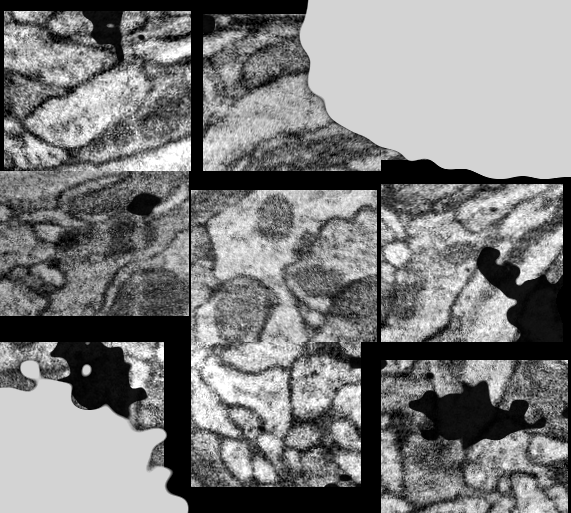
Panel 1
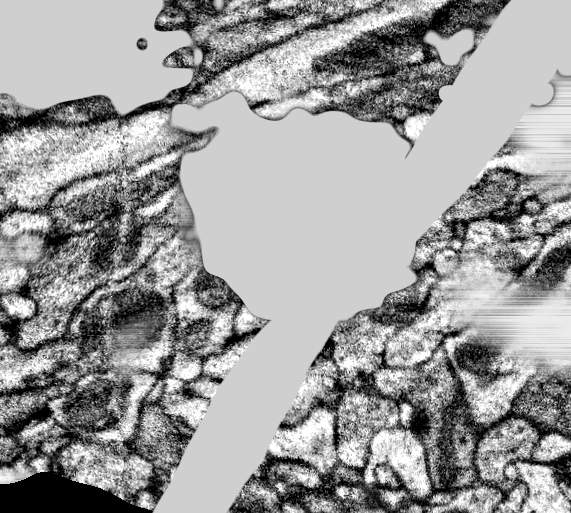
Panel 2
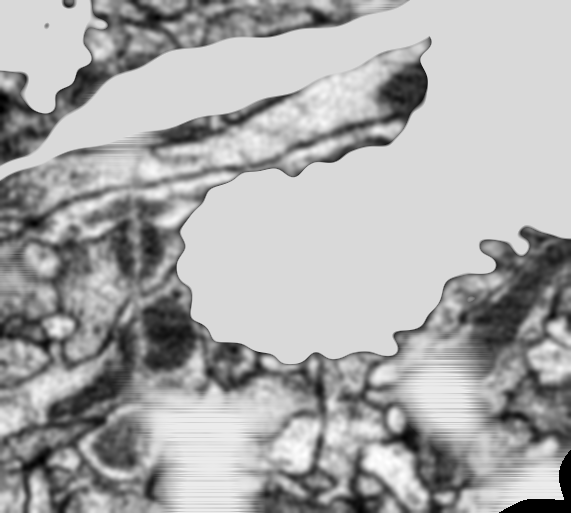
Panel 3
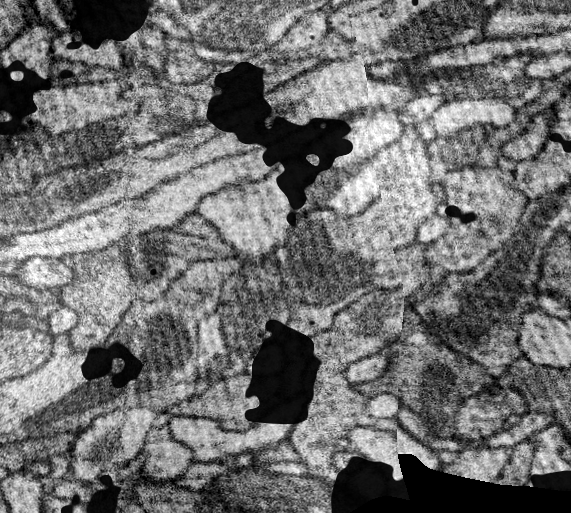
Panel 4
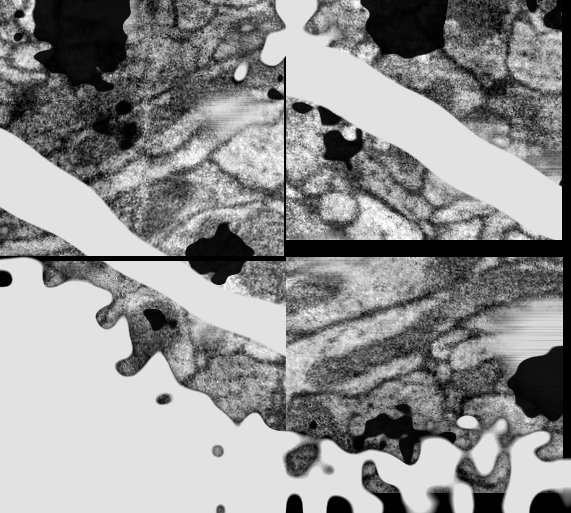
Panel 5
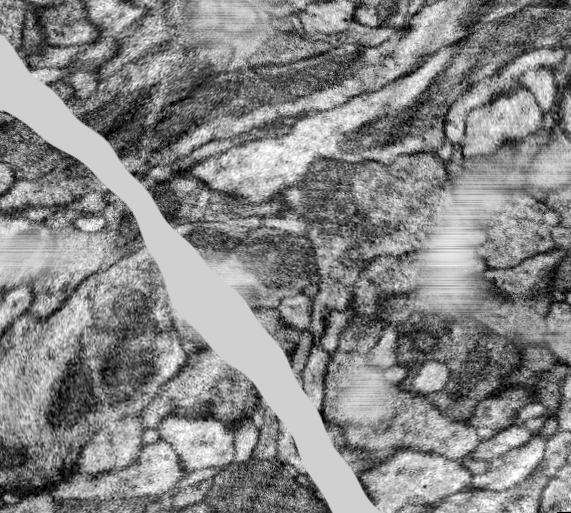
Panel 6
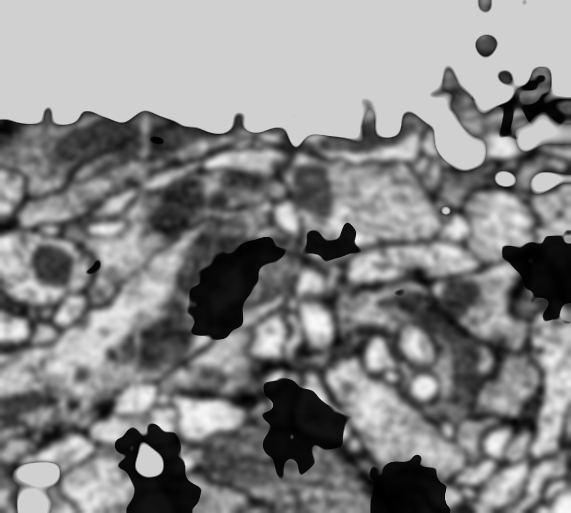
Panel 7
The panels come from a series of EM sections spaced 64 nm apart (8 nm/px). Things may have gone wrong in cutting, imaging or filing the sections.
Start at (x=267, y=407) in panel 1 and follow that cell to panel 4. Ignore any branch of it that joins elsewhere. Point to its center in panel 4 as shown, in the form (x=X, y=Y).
(x=211, y=444)

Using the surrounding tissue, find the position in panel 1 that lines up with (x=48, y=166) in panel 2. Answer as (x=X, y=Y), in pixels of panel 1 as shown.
(x=52, y=173)

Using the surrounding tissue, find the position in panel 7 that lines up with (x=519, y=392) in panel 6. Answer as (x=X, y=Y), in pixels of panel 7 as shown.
(x=498, y=418)

